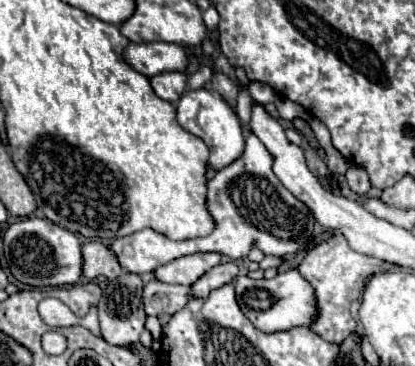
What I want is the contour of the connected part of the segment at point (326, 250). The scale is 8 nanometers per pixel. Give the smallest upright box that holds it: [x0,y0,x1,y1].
[299,234,393,344]

